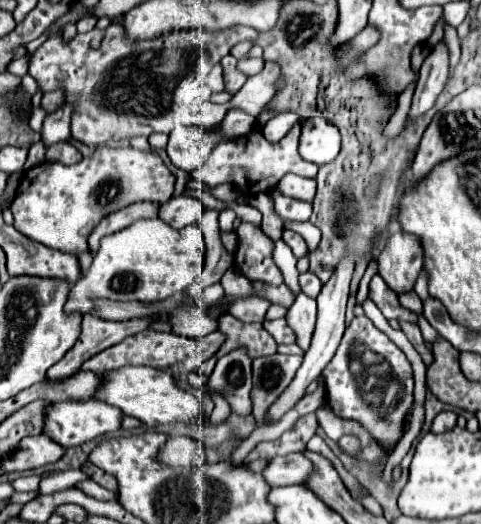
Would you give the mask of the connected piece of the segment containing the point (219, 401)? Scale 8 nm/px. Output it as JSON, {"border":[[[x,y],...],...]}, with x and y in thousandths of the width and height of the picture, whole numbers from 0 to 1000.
{"border":[[[449,748],[439,750],[439,760],[447,771],[445,782],[437,792],[437,802],[445,813],[462,809],[478,790],[478,775],[462,754]]]}

